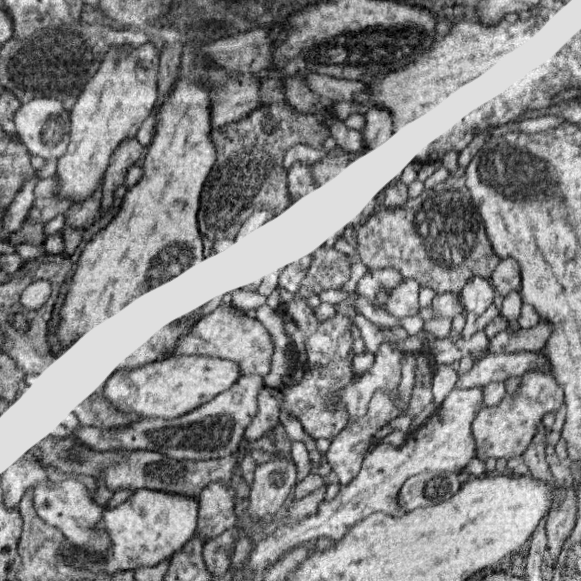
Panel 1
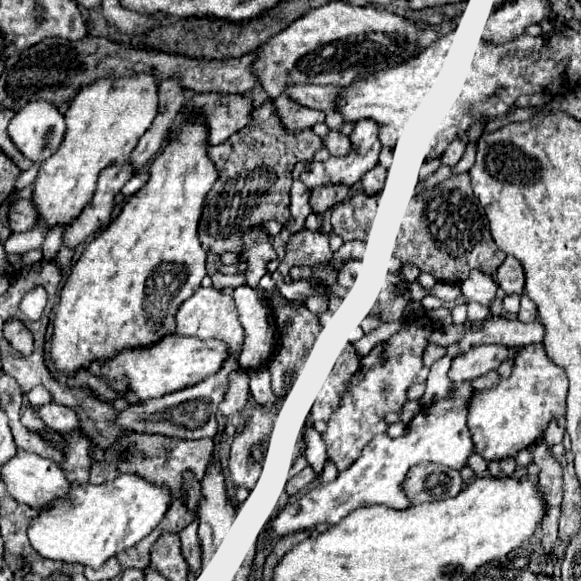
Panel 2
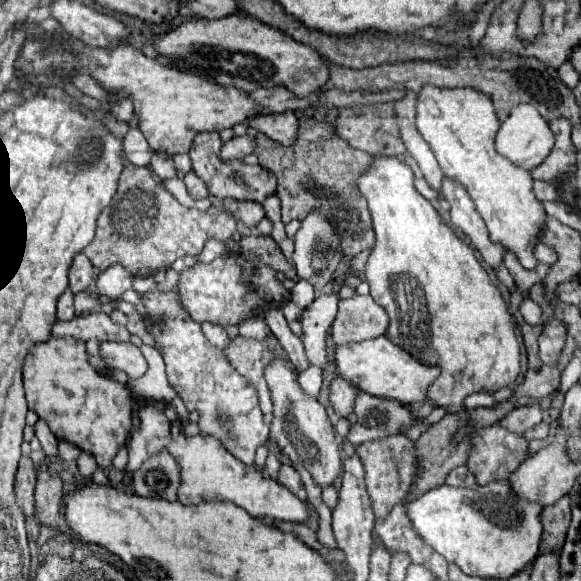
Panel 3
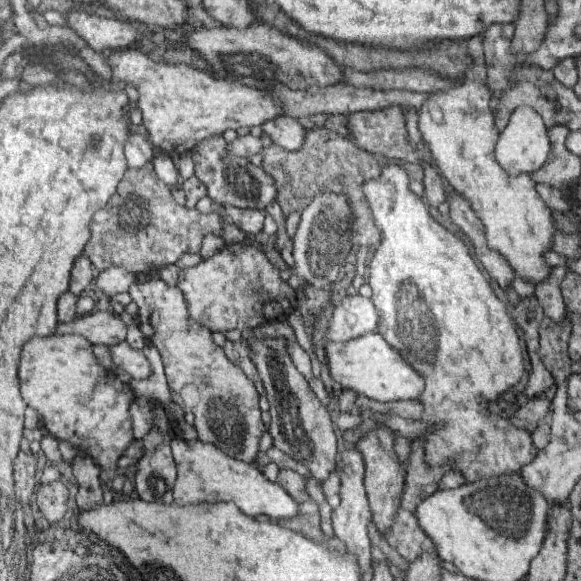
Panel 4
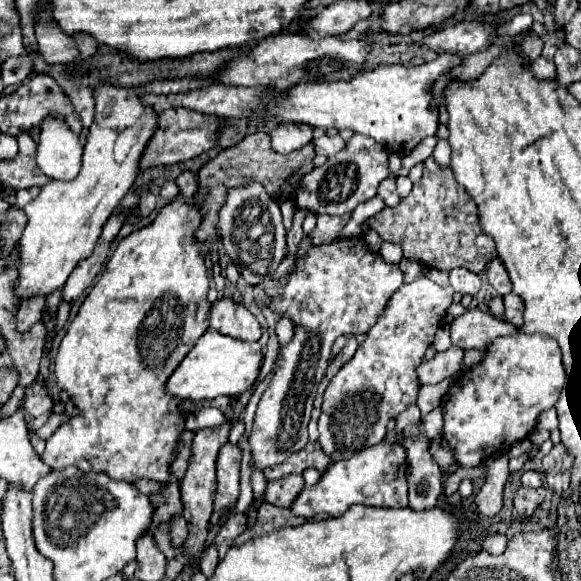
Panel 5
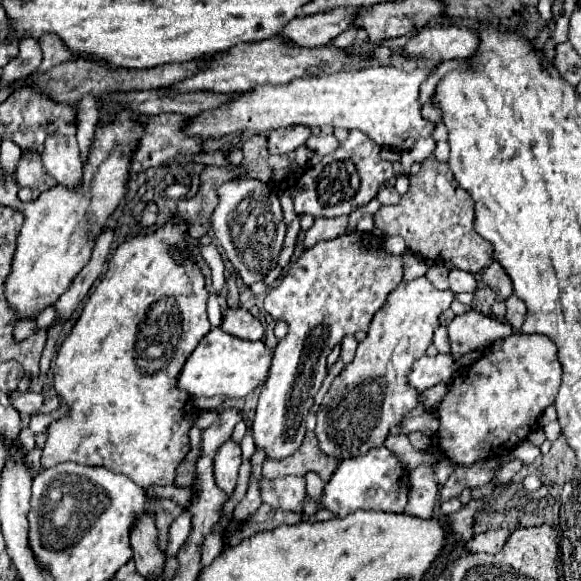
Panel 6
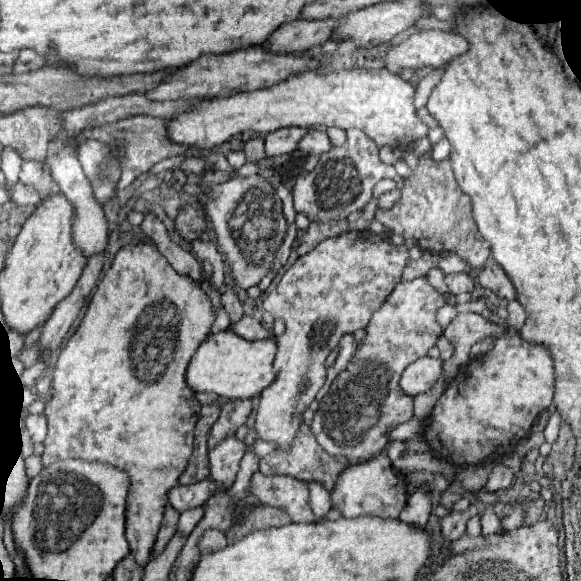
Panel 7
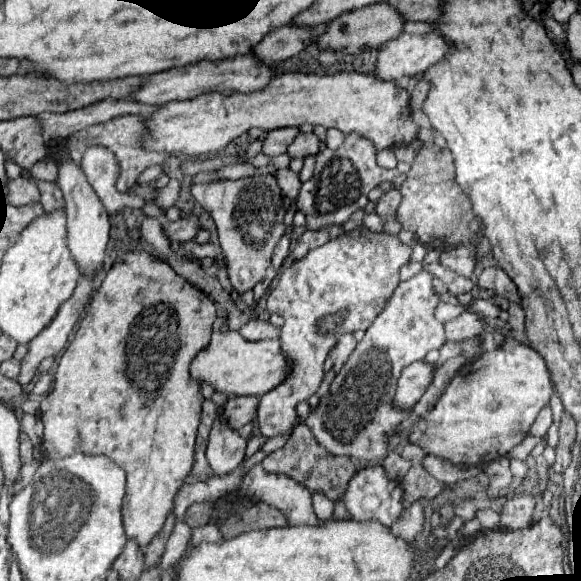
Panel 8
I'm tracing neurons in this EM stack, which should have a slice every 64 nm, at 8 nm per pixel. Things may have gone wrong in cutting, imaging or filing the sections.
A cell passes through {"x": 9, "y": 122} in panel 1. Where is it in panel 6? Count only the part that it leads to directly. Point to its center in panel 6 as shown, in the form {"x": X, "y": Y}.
{"x": 29, "y": 173}

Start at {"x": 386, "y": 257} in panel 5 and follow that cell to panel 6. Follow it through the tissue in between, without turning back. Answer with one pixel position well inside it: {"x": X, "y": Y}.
{"x": 395, "y": 246}

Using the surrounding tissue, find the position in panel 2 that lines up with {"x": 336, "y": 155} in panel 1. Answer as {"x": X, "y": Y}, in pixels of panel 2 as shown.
{"x": 336, "y": 165}

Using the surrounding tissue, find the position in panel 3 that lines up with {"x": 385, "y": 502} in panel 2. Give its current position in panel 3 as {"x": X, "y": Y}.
{"x": 205, "y": 497}

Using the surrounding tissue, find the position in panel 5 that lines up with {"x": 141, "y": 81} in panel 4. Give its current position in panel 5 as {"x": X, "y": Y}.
{"x": 439, "y": 81}

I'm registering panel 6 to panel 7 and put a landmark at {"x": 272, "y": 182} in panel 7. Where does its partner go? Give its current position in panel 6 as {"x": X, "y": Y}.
{"x": 272, "y": 182}

